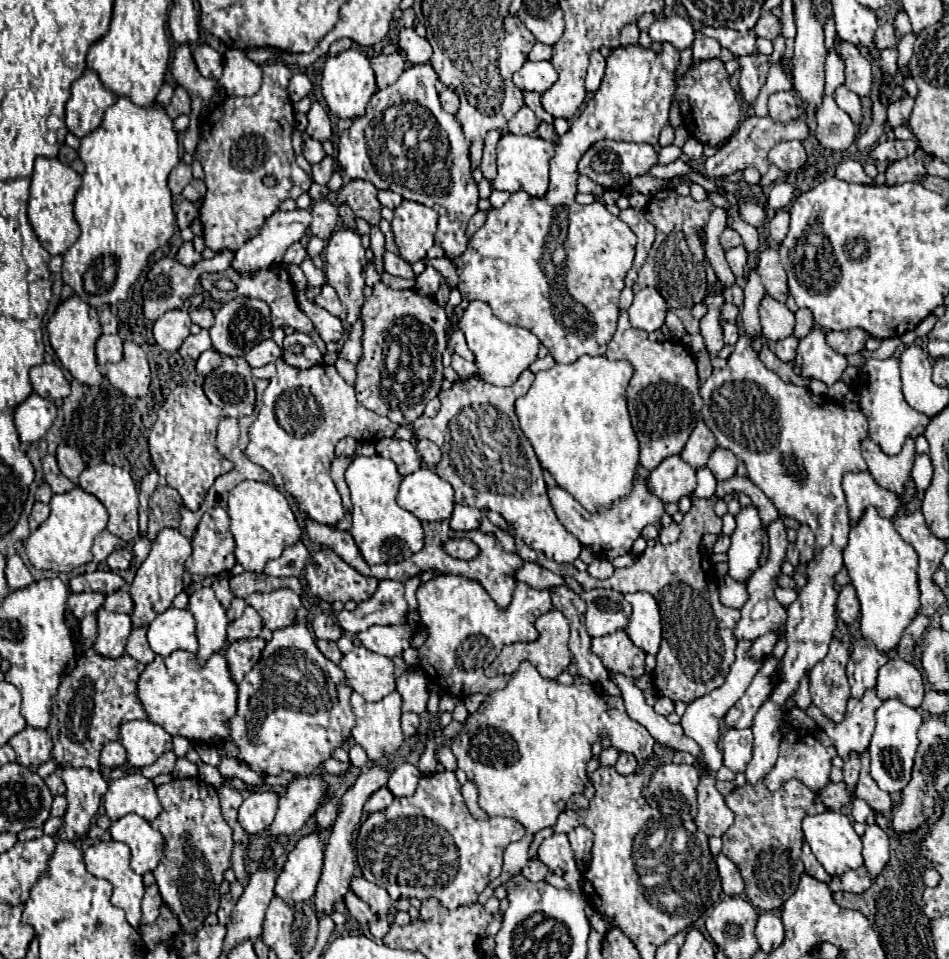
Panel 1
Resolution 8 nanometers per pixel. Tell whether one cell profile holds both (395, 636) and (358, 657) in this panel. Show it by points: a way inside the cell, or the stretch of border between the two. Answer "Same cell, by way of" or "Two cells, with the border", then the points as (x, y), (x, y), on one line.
Two cells, with the border (355, 641), (362, 644), (366, 649), (374, 651), (374, 653), (392, 658)

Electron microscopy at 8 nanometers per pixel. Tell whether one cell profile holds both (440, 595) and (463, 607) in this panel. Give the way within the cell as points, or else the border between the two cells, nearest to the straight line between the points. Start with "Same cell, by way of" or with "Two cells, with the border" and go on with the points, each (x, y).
Same cell, by way of (452, 603)

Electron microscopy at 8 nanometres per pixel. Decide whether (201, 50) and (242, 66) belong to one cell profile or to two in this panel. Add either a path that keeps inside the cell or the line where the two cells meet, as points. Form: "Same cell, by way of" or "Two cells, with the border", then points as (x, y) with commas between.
Two cells, with the border (219, 80), (222, 76), (224, 68), (223, 55)

